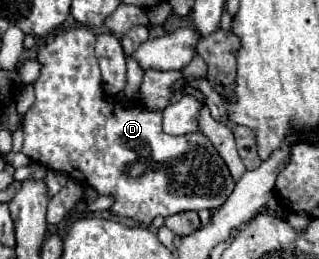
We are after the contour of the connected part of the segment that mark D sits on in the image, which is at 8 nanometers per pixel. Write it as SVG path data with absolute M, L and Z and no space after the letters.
M75 27L55 37L51 45L45 45L39 55L43 71L33 83L35 103L25 113L25 143L23 153L53 171L61 171L83 185L93 187L99 195L111 195L115 201L109 209L115 217L133 219L141 225L149 225L155 217L169 217L181 211L219 209L231 195L235 181L223 163L221 155L211 147L211 141L195 131L191 135L163 135L161 111L147 111L141 103L125 105L103 93L99 63L95 59L95 35L87 27Z

